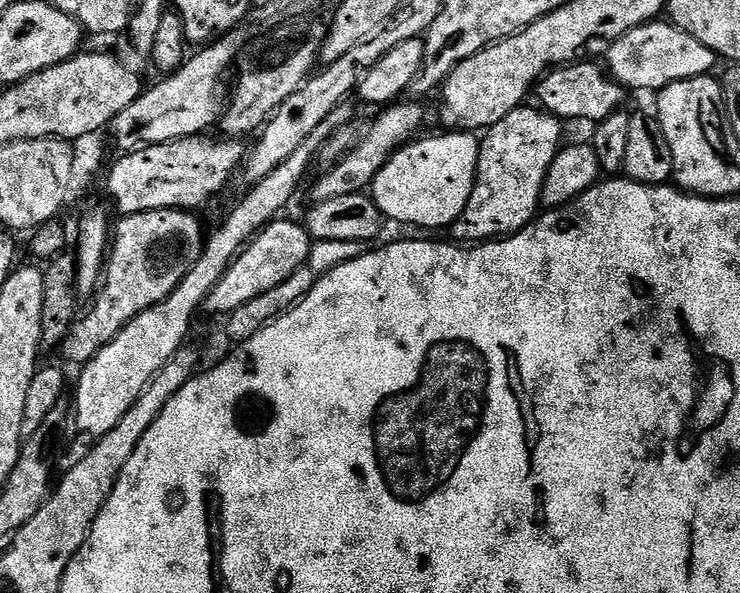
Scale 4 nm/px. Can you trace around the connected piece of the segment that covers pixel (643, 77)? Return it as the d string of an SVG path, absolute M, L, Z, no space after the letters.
M653 22L643 24L618 38L606 49L608 64L606 71L626 90L632 88L636 92L659 93L660 89L674 82L682 82L690 78L707 76L718 63L718 57L710 46L702 46L698 38L686 34L671 22Z

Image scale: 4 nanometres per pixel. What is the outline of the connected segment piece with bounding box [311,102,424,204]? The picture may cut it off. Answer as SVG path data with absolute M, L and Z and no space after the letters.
M396 102L385 107L384 112L368 128L368 133L361 135L357 139L356 145L349 150L338 163L331 165L327 169L325 176L320 176L316 180L316 185L312 188L312 200L321 204L330 198L346 198L346 194L361 194L365 190L371 189L372 179L386 166L386 162L396 152L397 148L403 148L417 135L416 132L424 124L423 103Z

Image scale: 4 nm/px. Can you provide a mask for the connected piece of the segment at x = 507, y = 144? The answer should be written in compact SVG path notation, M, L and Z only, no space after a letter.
M539 107L515 108L502 122L487 129L480 140L474 190L466 210L452 223L451 239L464 246L513 236L531 224L541 211L540 195L550 170L550 162L560 153L561 121Z

